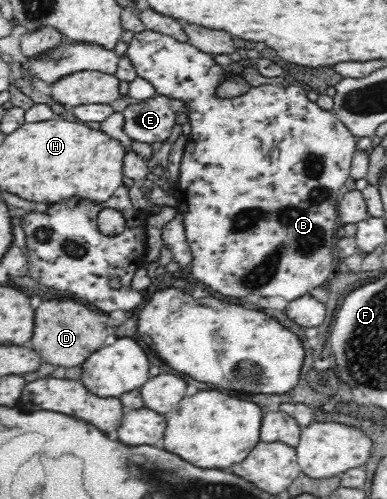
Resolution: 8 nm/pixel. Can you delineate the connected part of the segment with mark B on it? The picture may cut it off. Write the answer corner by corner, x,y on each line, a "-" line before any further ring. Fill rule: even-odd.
143,30
140,33
130,34
130,43
126,55
129,57
138,76
151,82
157,93
169,97
181,99
187,105
187,116
191,125
191,133
185,146
184,155
180,162
180,178
177,186
172,190
175,198
177,213
183,213
183,225
187,243
193,253
190,272
194,278
207,284
211,290
219,292
227,298
245,298
249,294
255,296
281,296
287,301
309,295
317,286
329,283
336,273
335,263
338,261
334,256
337,244
336,229
340,225
337,222
337,204
341,197
341,187
350,177
353,154
356,151
357,138
330,110
323,110
316,102
309,100
308,91
298,85
287,87
281,84
261,84
257,88
251,87
240,97
221,98
215,95
217,87
229,78
224,73
223,67
214,61
211,54
201,52
192,44
182,43
171,36

